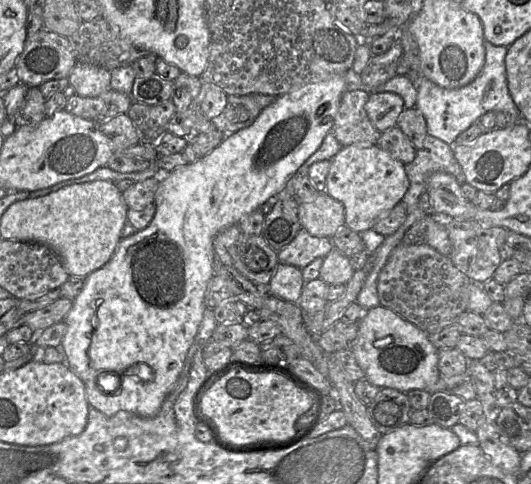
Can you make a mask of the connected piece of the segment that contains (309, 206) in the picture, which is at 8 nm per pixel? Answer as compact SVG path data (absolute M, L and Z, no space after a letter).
M319 192L312 201L301 202L298 208L298 217L301 227L315 237L332 238L341 227L345 226L344 206L327 192Z

